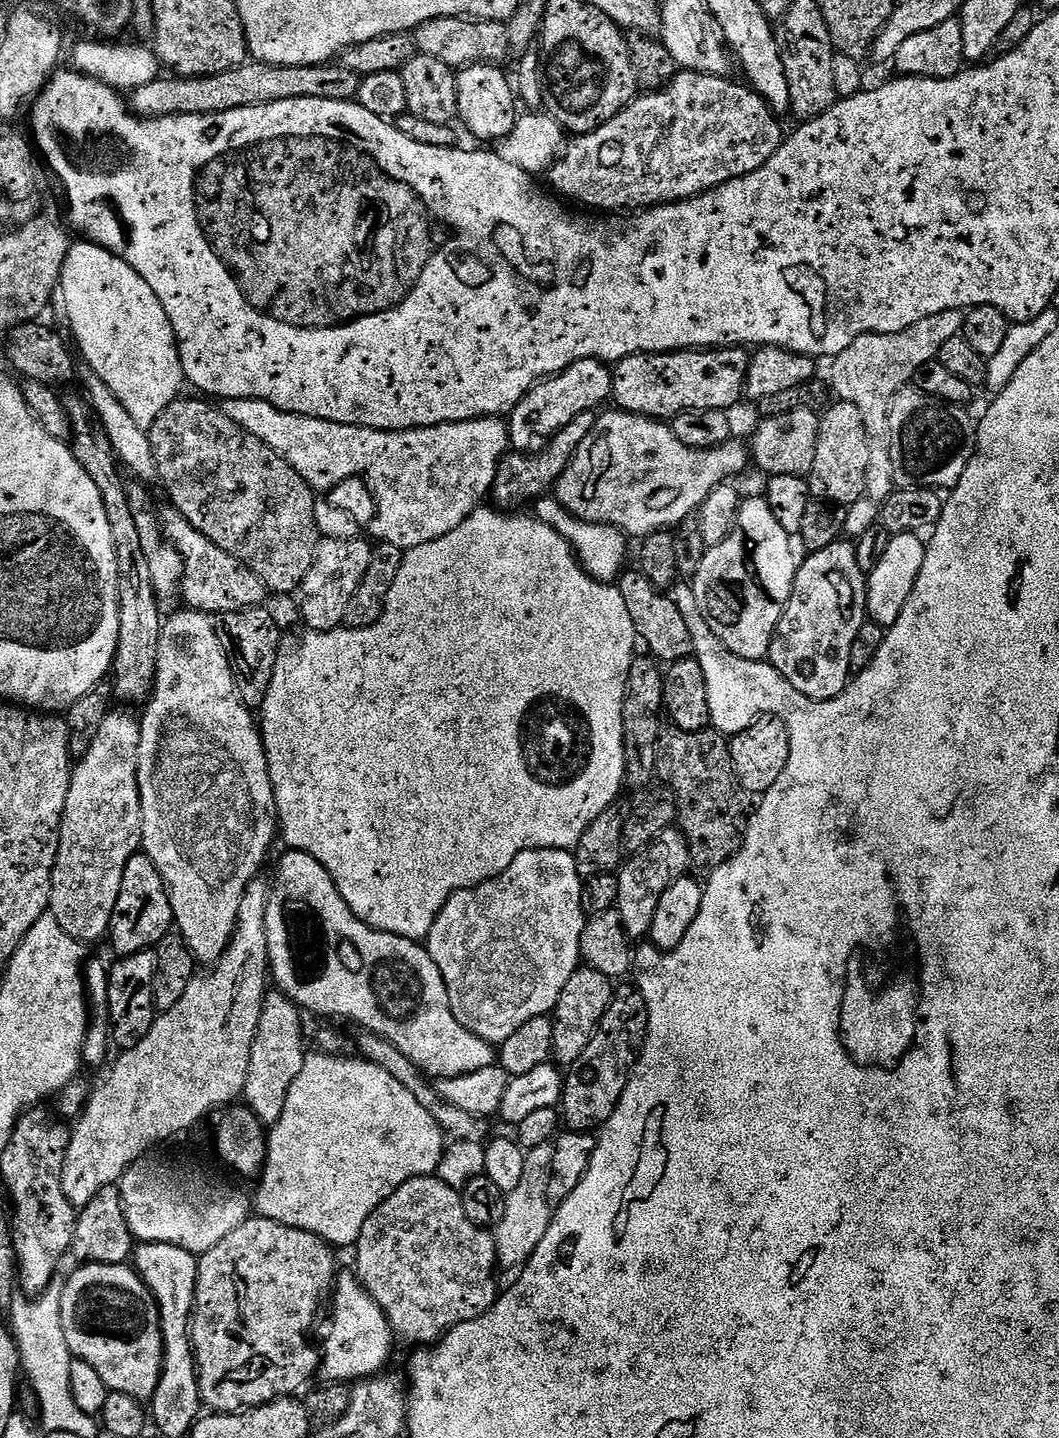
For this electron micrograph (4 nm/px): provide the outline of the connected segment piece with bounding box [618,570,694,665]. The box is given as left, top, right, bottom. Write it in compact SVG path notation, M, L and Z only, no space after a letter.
M639 570L625 571L618 581L618 587L626 602L626 611L630 613L630 622L634 622L636 627L637 637L657 661L670 665L676 660L687 660L693 655L694 641L686 626L686 618L682 618L682 610L678 610L671 595L654 587Z

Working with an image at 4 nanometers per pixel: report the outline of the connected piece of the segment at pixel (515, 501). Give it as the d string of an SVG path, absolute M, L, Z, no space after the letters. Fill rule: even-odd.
M595 411L583 412L570 422L560 432L549 440L548 445L540 452L531 454L508 454L500 462L500 469L496 471L496 482L492 486L491 495L500 496L499 507L504 510L516 510L519 504L533 502L540 497L547 496L556 487L557 480L566 469L568 463L576 457L576 451L586 442L586 438L592 432L596 424L597 413Z

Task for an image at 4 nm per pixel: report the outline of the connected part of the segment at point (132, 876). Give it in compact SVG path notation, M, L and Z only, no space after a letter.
M132 856L130 862L126 862L126 874L122 874L122 890L112 915L110 941L113 950L120 956L132 956L135 952L147 953L155 949L161 938L169 935L173 928L172 907L162 874L149 856Z

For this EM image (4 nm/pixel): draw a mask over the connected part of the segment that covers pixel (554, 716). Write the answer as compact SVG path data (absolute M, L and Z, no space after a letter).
M543 692L540 696L532 698L529 701L529 708L525 711L524 715L520 717L519 728L517 729L517 743L520 746L520 758L521 763L524 764L525 771L528 772L529 779L532 779L533 783L540 784L540 788L552 788L552 792L560 792L560 788L572 788L572 784L580 784L580 780L584 780L584 776L588 776L588 768L592 768L592 756L596 756L596 736L592 736L591 721L587 720L587 717L581 711L579 704L568 697L567 694L561 695L561 692Z

